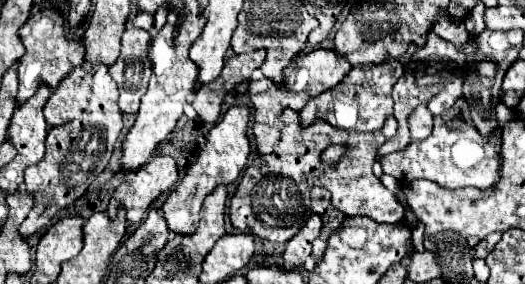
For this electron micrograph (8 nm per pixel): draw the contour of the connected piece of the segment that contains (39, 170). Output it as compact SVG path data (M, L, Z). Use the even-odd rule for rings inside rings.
M99 66L99 70L93 76L93 96L89 102L89 110L85 110L79 120L49 130L47 150L43 160L25 170L25 190L33 196L35 204L29 216L19 226L19 234L23 238L43 228L49 228L57 212L71 206L77 198L81 198L87 192L87 188L93 184L97 174L105 170L123 128L121 112L117 108L117 98L119 98L119 90L115 80L109 76L107 66ZM73 140L79 140L77 148L73 148Z

